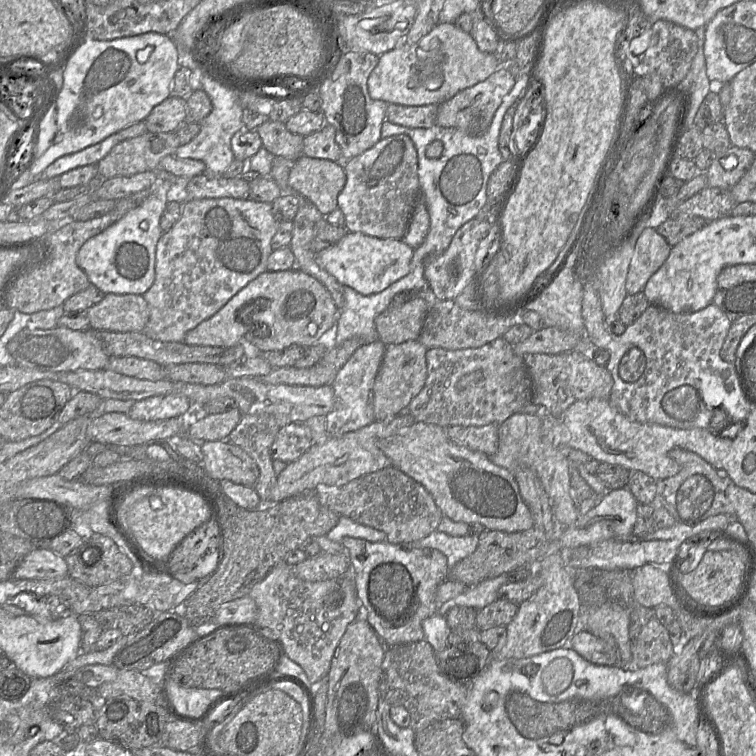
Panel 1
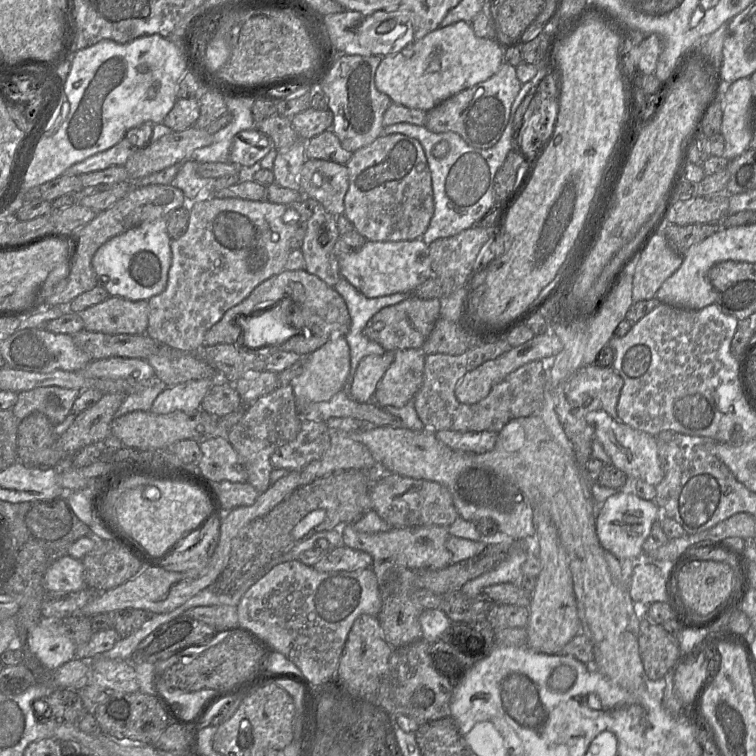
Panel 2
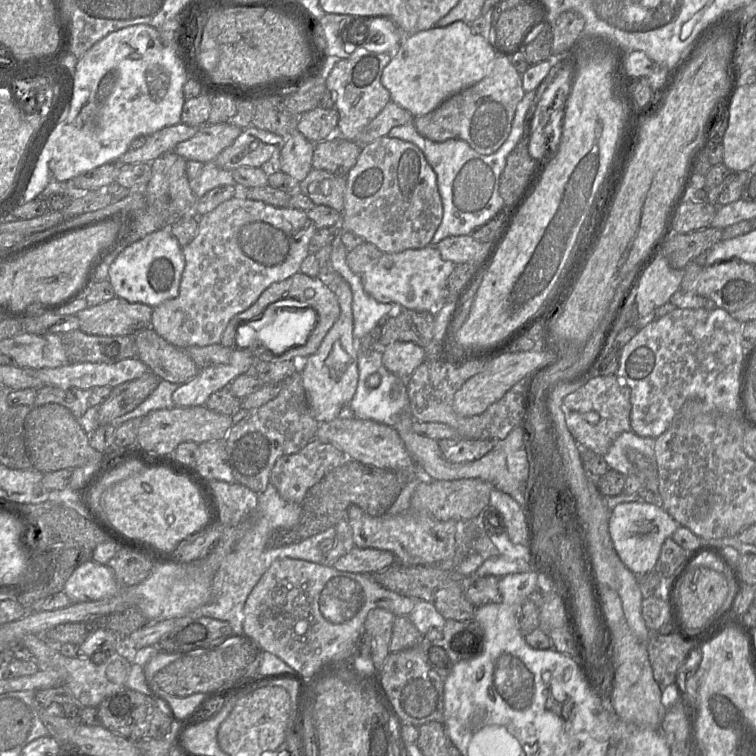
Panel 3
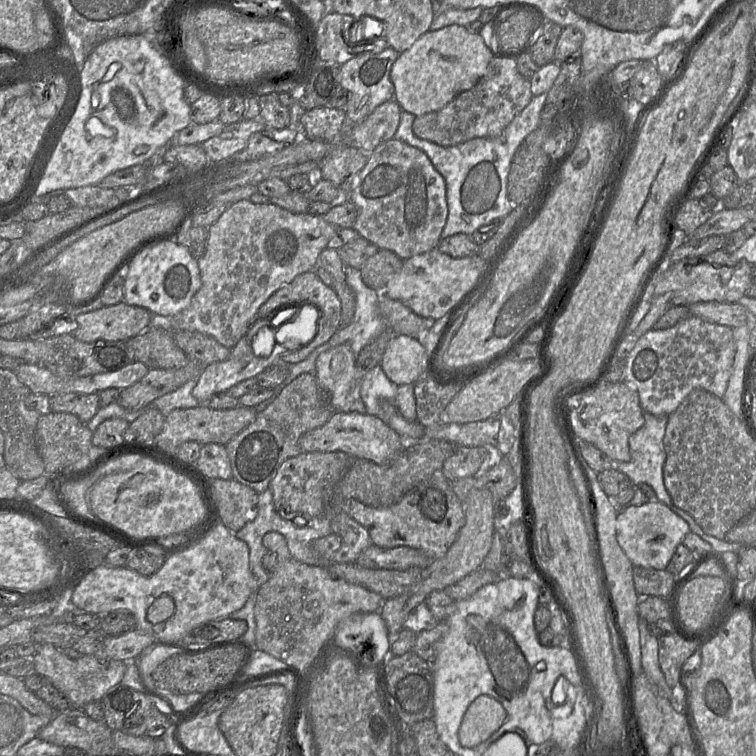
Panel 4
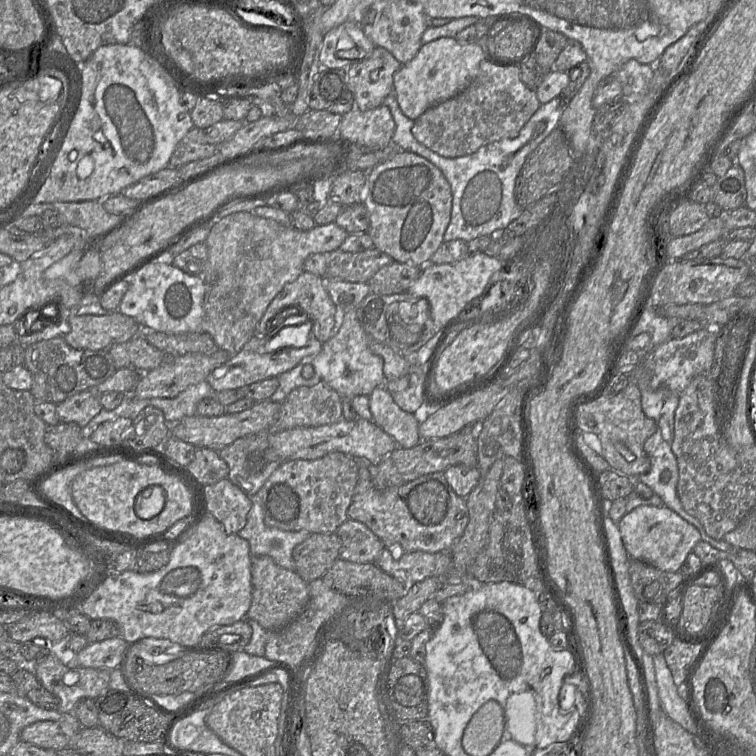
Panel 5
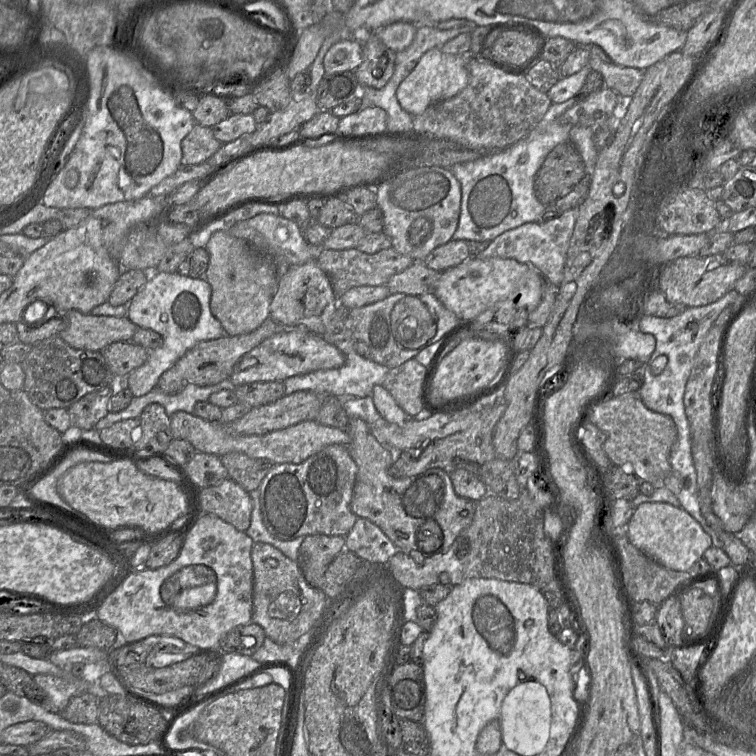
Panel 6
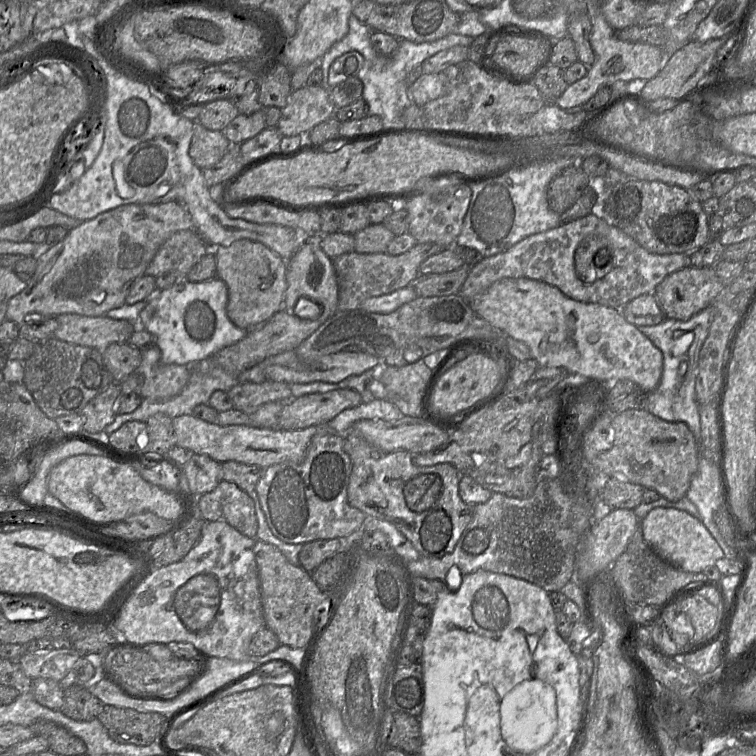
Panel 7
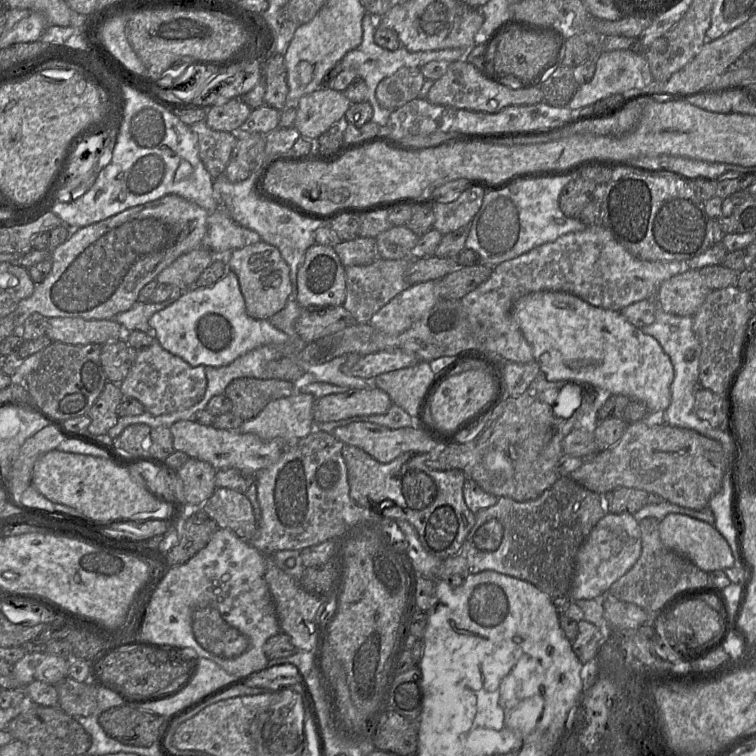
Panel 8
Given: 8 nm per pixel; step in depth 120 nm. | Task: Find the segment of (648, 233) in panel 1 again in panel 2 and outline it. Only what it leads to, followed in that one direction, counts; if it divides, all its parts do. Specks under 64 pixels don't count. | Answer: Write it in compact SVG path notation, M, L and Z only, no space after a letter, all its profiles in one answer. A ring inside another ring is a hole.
M660 232L649 242L640 254L633 275L633 302L652 299L657 291L683 262L683 255L677 252Z

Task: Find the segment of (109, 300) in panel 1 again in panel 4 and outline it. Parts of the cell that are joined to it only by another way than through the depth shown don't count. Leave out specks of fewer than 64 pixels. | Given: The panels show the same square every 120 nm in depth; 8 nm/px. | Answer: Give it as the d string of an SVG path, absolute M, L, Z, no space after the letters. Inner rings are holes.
M120 302L116 305L103 306L100 309L77 315L75 317L77 328L72 335L79 341L86 343L98 340L126 341L150 327L151 317L151 312L145 308Z

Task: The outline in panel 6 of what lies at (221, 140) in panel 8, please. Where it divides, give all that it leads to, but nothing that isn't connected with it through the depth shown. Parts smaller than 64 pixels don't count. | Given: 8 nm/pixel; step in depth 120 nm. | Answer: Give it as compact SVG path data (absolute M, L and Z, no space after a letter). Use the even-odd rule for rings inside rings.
M195 124L182 140L182 166L206 162L221 148L223 144L214 137L211 128Z

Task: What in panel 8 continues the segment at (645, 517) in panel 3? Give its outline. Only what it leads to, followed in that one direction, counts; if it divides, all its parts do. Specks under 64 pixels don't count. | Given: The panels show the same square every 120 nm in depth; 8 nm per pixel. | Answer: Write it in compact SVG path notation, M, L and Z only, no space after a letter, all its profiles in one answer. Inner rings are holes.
M670 513L660 521L659 535L667 548L682 555L707 573L725 570L735 565L735 558L726 539L714 525L704 521L683 514Z

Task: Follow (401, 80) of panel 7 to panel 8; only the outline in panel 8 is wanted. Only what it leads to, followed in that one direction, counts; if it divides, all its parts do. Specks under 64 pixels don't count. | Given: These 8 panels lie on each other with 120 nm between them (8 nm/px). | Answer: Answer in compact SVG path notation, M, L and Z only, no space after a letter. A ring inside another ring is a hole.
M367 12L362 19L362 29L363 35L360 45L349 51L340 61L336 63L336 65L324 76L318 89L331 89L331 82L341 71L343 71L343 69L355 70L357 77L362 78L367 85L367 102L369 102L373 111L371 121L377 123L380 127L384 127L387 124L390 114L394 111L381 107L376 99L376 88L381 80L393 75L402 67L420 68L431 61L446 61L448 63L458 61L459 59L463 59L469 50L448 48L442 50L410 52L402 45L395 51L387 50L378 46L374 42L375 16L368 14Z

